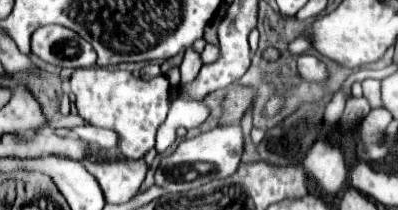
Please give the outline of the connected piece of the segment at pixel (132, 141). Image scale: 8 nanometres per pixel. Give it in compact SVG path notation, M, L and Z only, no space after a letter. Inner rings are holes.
M103 67L75 69L69 77L69 87L75 93L75 105L83 119L91 125L107 127L119 135L119 151L129 159L141 159L155 147L155 133L169 111L169 81L155 77L151 81L135 79L129 71L111 71Z

